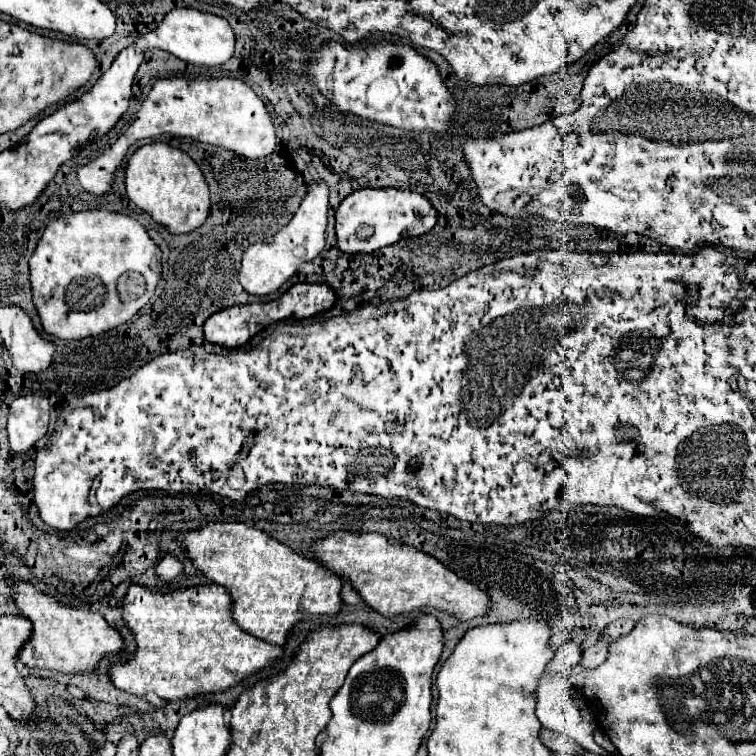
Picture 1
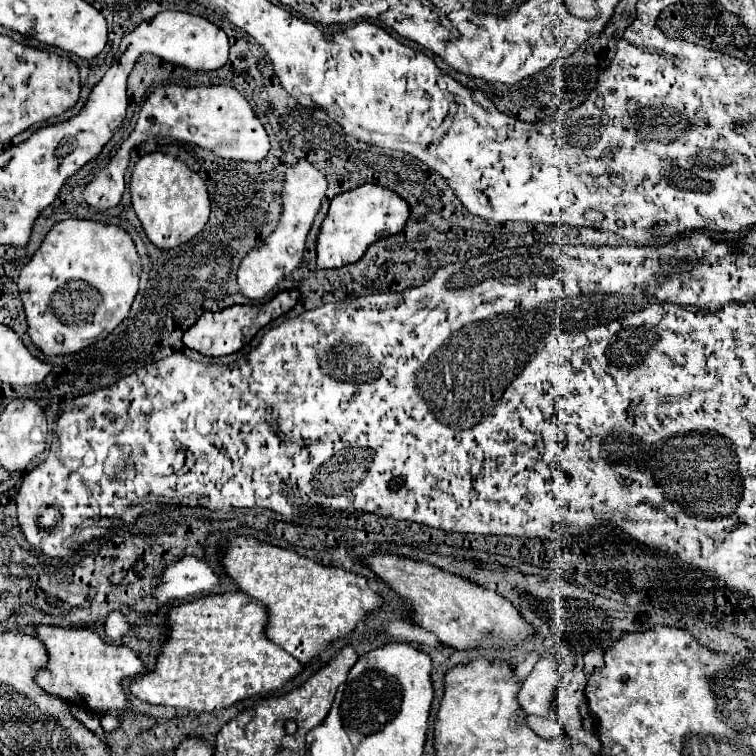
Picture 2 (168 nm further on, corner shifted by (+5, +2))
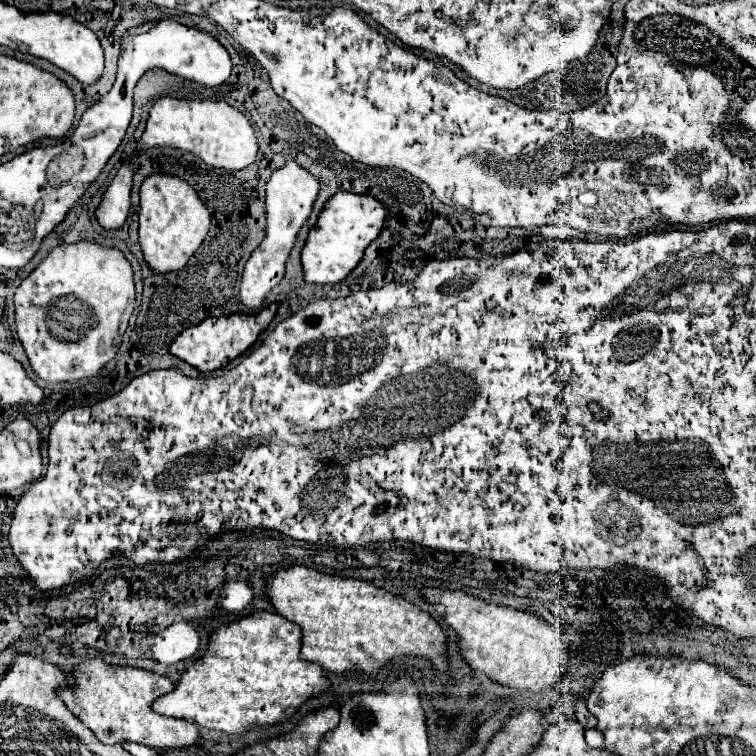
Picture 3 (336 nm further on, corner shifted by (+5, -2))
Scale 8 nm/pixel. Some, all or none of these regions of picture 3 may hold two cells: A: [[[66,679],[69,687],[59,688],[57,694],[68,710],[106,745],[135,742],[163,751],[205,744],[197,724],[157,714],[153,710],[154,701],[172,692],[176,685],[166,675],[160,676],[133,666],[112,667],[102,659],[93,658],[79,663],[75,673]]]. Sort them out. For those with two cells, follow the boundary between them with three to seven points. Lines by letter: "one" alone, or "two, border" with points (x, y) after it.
A: one

